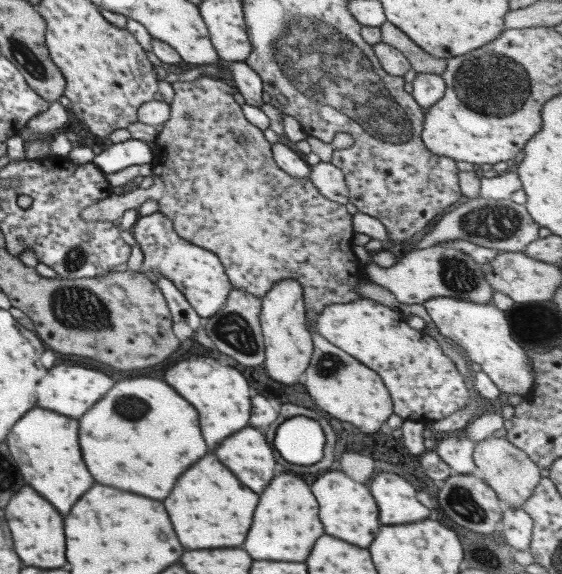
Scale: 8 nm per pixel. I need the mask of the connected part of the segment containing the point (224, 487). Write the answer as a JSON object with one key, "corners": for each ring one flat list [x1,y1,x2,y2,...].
{"corners":[[204,455,176,479,176,487,164,499,164,509,184,549,214,549,238,547,244,541,256,503,256,493,248,491,214,455]]}

